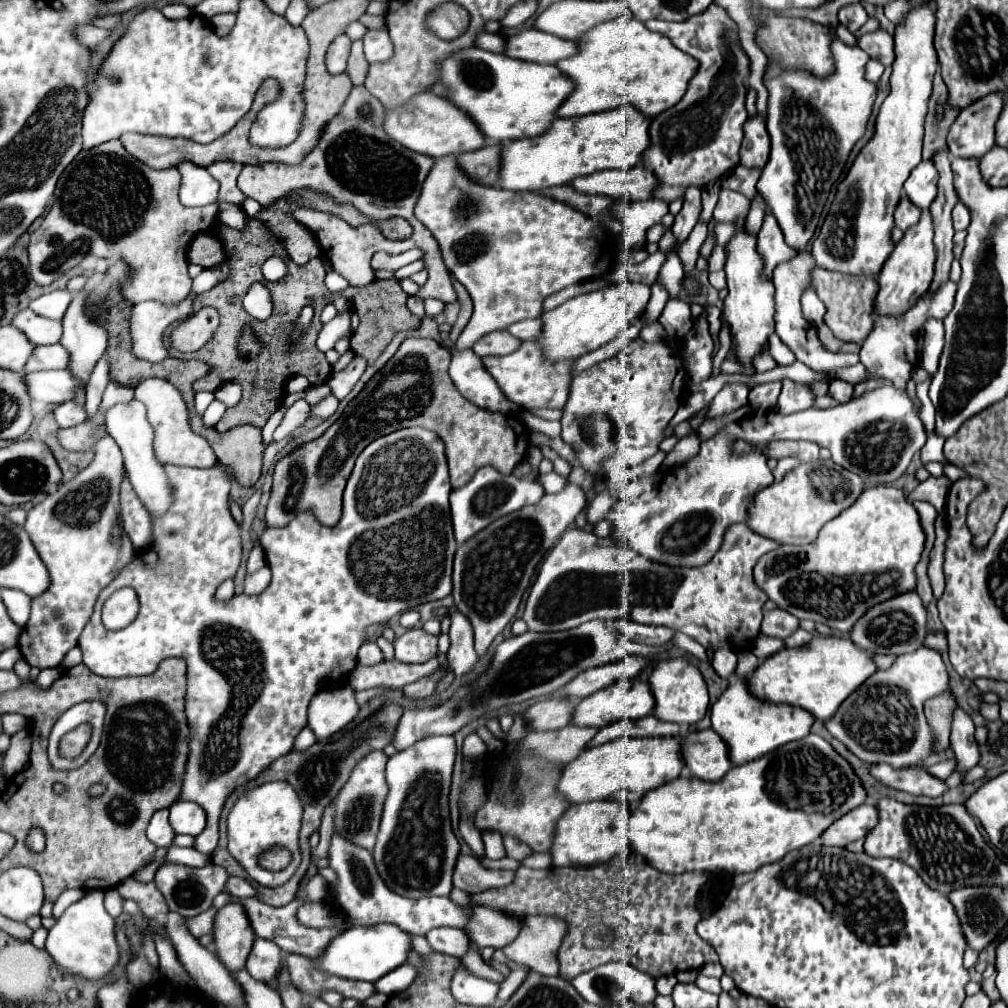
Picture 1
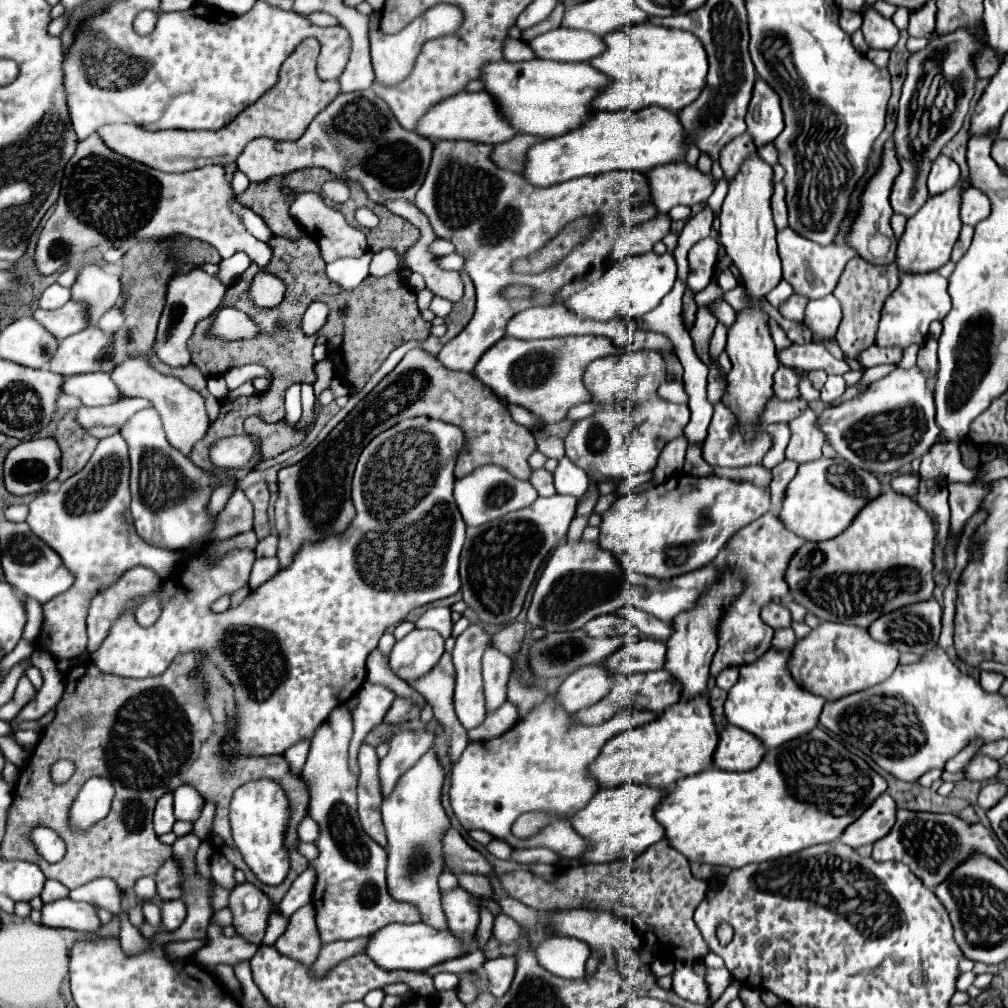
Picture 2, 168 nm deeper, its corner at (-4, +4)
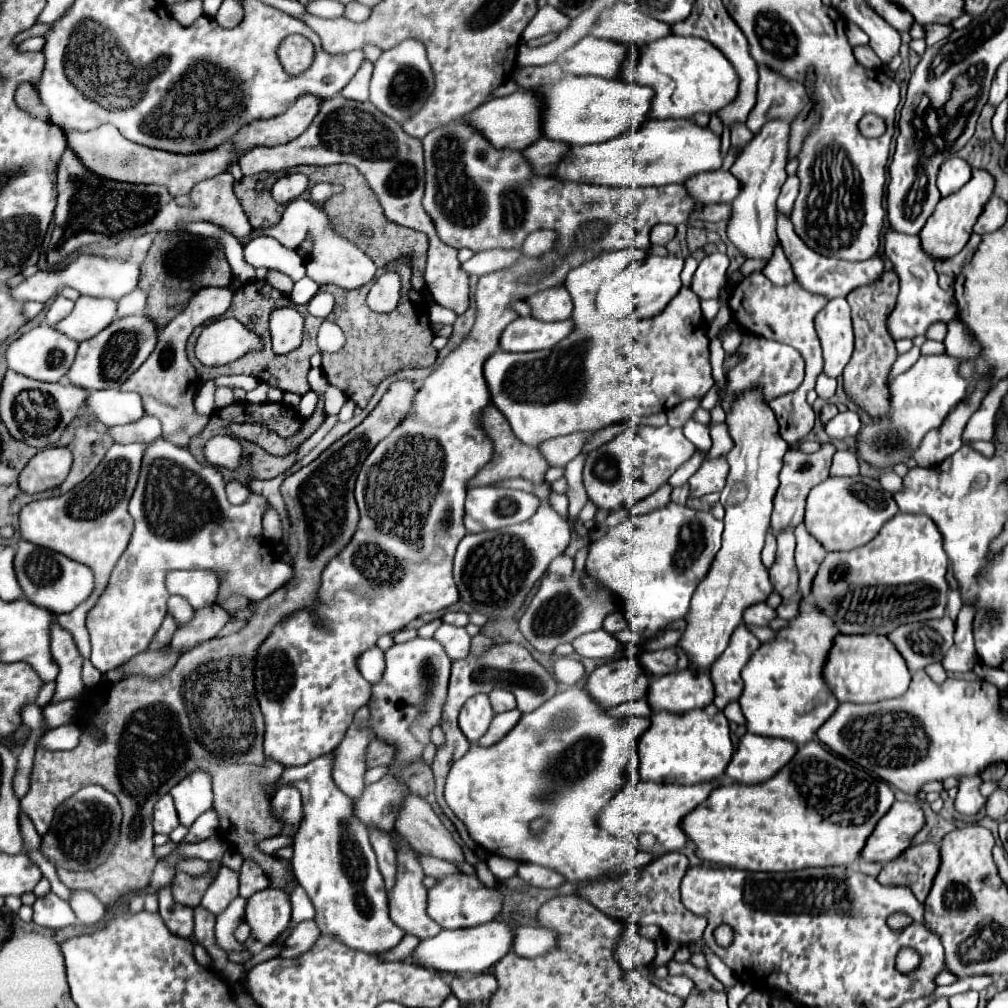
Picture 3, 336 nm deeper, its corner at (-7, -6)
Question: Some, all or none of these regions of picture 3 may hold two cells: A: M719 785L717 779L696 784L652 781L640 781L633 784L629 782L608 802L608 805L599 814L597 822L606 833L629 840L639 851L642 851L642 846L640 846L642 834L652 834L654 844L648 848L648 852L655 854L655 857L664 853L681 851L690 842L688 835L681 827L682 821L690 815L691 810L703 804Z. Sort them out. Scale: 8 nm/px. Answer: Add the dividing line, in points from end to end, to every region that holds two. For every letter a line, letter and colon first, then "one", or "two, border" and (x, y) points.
A: one

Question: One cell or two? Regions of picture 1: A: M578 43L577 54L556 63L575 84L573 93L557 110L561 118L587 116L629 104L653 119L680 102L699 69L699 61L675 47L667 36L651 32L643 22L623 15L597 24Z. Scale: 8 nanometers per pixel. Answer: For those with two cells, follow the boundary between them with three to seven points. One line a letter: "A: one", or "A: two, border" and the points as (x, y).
A: one

